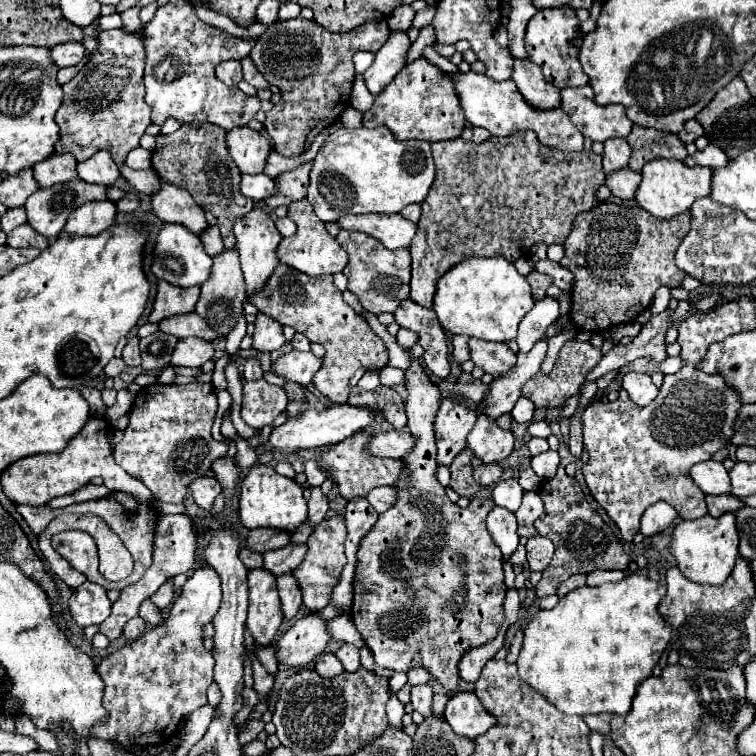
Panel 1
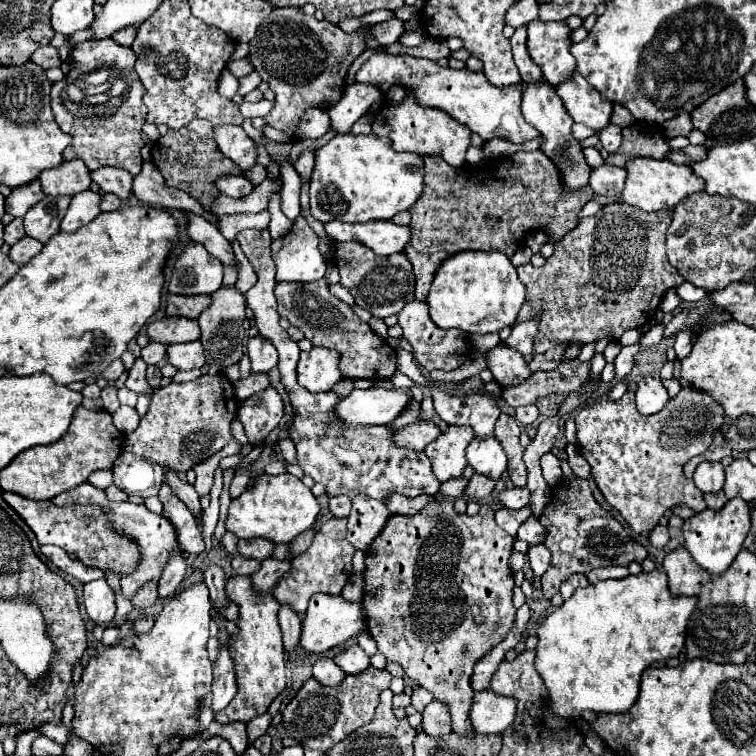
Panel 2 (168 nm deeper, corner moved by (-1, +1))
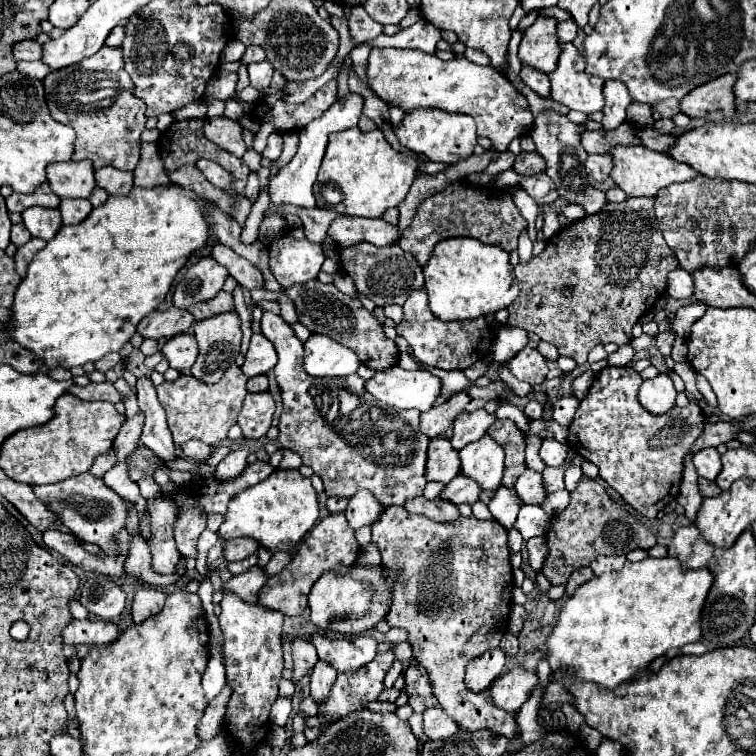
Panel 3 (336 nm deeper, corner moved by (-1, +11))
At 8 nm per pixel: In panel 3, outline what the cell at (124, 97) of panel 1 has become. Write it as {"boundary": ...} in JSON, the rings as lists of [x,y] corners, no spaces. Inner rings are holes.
{"boundary":[[[104,45],[98,53],[88,59],[82,59],[78,65],[48,73],[44,79],[44,89],[50,115],[58,123],[66,123],[76,131],[72,155],[74,161],[90,159],[94,163],[94,169],[100,169],[104,165],[114,165],[124,171],[136,169],[140,161],[140,135],[146,123],[146,103],[132,93],[134,83],[124,71],[120,47]],[[72,71],[88,71],[92,75],[102,75],[98,75],[98,79],[88,85],[72,85]]]}

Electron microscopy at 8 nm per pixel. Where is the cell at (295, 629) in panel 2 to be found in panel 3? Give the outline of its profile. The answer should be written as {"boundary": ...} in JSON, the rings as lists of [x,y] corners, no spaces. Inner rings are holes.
{"boundary":[[[294,637],[292,639],[292,659],[294,659],[294,683],[300,681],[318,661],[316,649],[308,639]]]}

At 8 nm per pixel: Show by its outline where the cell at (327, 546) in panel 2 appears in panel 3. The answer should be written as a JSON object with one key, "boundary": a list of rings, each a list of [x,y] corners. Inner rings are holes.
{"boundary":[[[330,513],[328,517],[320,519],[312,531],[300,541],[300,547],[296,551],[296,555],[292,557],[292,561],[282,569],[282,573],[270,577],[266,581],[266,585],[260,589],[260,599],[258,603],[270,609],[276,609],[288,617],[294,615],[302,615],[306,609],[306,597],[312,589],[312,585],[330,569],[334,569],[336,565],[354,565],[356,557],[358,557],[358,541],[354,537],[354,531],[350,529],[344,513]]]}

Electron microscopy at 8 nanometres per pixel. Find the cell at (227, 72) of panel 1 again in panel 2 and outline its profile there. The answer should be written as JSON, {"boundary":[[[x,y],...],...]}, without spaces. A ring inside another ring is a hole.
{"boundary":[[[238,59],[238,61],[228,63],[228,69],[230,69],[236,77],[244,77],[244,75],[248,75],[248,73],[254,71],[254,65],[250,63],[250,59]]]}

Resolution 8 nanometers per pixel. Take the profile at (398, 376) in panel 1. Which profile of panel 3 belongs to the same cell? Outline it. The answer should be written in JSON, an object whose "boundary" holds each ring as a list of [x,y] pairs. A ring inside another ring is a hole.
{"boundary":[[[448,437],[430,439],[426,479],[448,483],[458,473],[460,473],[460,457],[458,457],[458,451],[450,445],[450,439]]]}

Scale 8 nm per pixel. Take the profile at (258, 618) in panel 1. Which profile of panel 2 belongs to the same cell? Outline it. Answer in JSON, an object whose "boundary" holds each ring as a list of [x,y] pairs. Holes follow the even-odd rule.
{"boundary":[[[236,575],[230,577],[226,583],[226,597],[228,597],[228,601],[238,605],[238,621],[236,621],[238,633],[230,635],[230,639],[228,639],[230,655],[234,661],[238,693],[230,701],[230,705],[222,711],[222,715],[216,715],[216,721],[248,723],[254,717],[266,713],[270,703],[286,687],[284,647],[282,647],[282,635],[280,635],[280,625],[278,625],[280,603],[272,595],[256,595],[254,597],[254,593],[250,591],[250,579],[242,579]]]}

